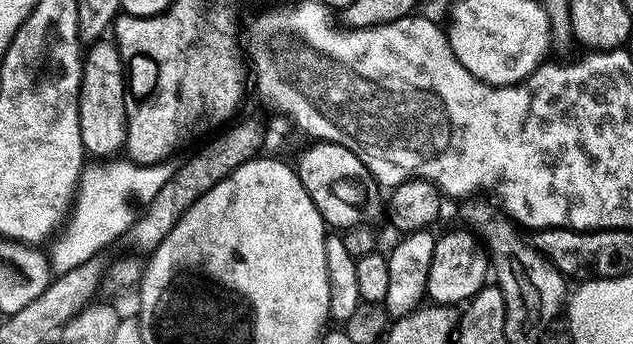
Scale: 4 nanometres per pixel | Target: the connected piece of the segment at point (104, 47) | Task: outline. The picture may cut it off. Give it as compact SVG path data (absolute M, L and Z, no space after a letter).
M100 39L86 50L83 57L83 78L79 84L79 126L81 127L81 143L88 154L115 155L124 148L127 140L127 112L125 111L125 95L127 94L127 75L123 71L123 60L119 47L111 39Z

